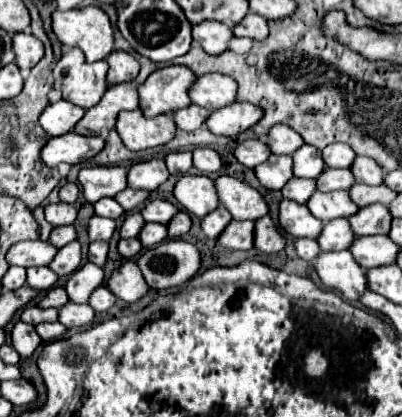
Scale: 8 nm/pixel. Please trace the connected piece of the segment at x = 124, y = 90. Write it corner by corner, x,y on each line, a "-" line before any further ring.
130,82
108,86
100,102
90,110
86,110
84,118
74,126
74,130
76,134
84,136
104,136
114,128
120,110
136,110
136,108
138,108
138,92

